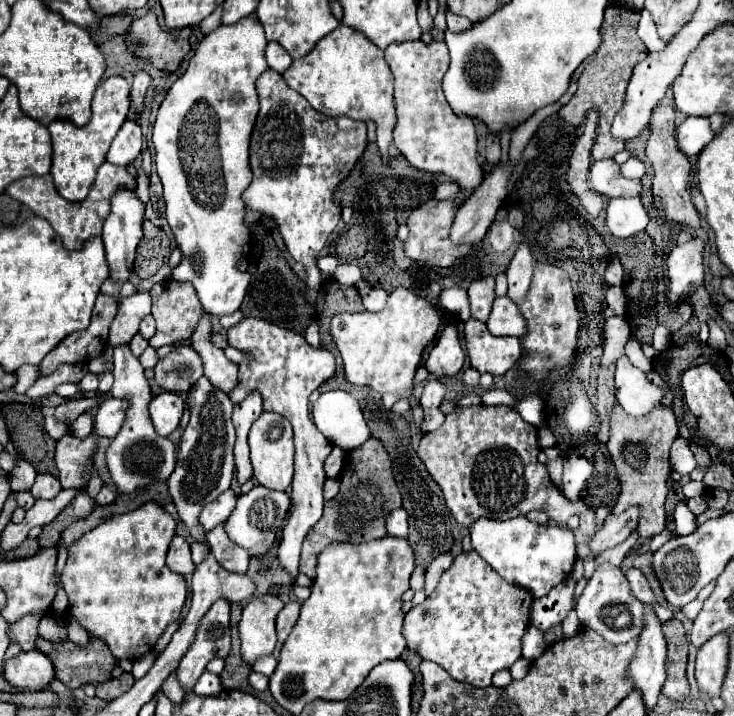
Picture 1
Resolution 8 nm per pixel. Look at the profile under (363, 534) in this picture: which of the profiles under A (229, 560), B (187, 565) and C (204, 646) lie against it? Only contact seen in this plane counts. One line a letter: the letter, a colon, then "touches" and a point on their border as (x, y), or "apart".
A: apart
B: apart
C: apart

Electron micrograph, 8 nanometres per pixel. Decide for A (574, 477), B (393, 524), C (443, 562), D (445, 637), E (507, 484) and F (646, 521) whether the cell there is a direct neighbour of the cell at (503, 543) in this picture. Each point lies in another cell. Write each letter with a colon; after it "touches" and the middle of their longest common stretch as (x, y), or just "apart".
A: apart
B: apart
C: apart
D: touches (500, 575)
E: touches (496, 519)
F: apart

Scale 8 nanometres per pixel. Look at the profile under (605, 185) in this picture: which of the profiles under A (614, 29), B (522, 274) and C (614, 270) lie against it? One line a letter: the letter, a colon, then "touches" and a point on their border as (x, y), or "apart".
A: touches (603, 158)
B: apart
C: apart

